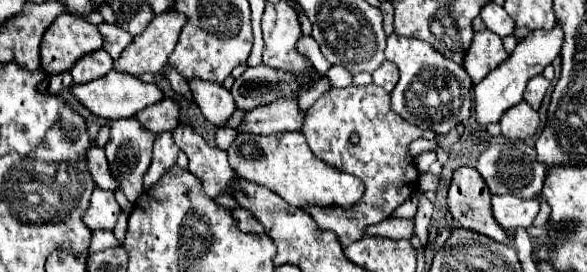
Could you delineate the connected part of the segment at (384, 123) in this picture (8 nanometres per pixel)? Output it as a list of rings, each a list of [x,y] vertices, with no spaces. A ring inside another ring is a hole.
[[[349,85],[345,89],[331,89],[323,97],[319,97],[305,115],[303,135],[307,137],[307,143],[311,151],[323,159],[325,163],[333,165],[339,171],[347,171],[355,177],[359,177],[365,183],[365,195],[361,203],[357,203],[351,209],[331,207],[305,207],[305,211],[311,213],[315,223],[323,231],[333,231],[341,245],[347,247],[355,239],[363,237],[363,231],[367,225],[379,223],[417,191],[419,173],[415,167],[415,161],[411,159],[407,147],[417,137],[433,139],[433,131],[423,131],[413,123],[407,123],[399,115],[395,115],[389,107],[389,93],[383,87],[377,85]],[[351,133],[359,135],[359,143],[353,145],[349,141]]]

